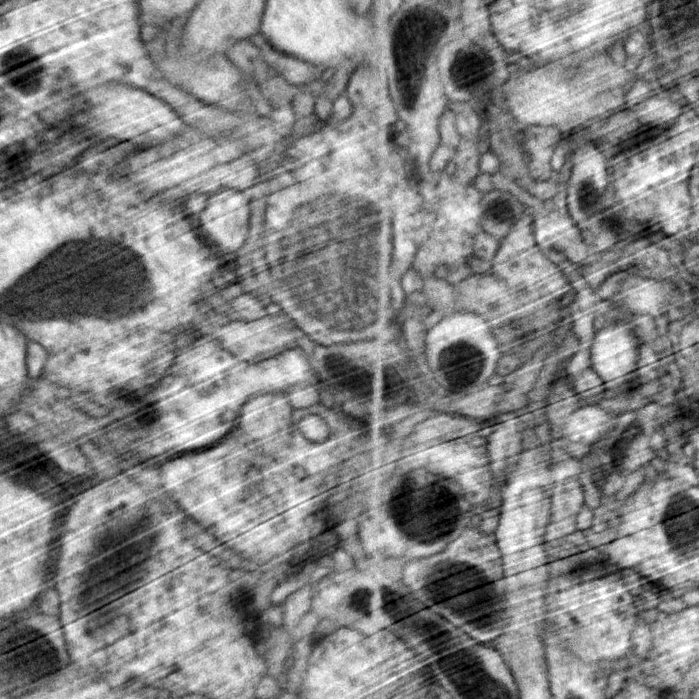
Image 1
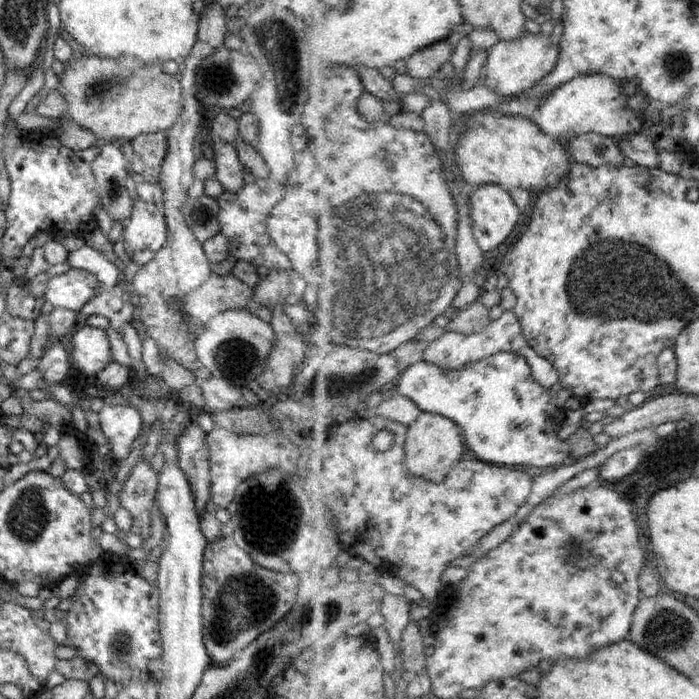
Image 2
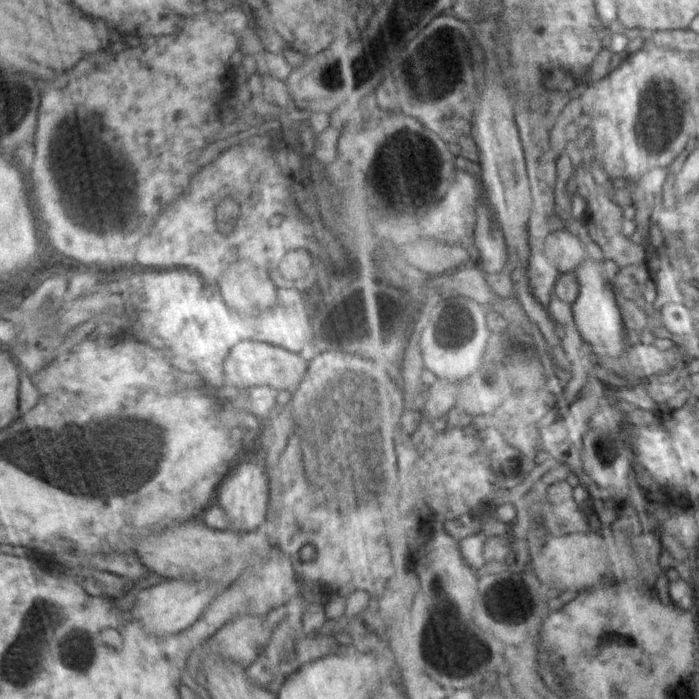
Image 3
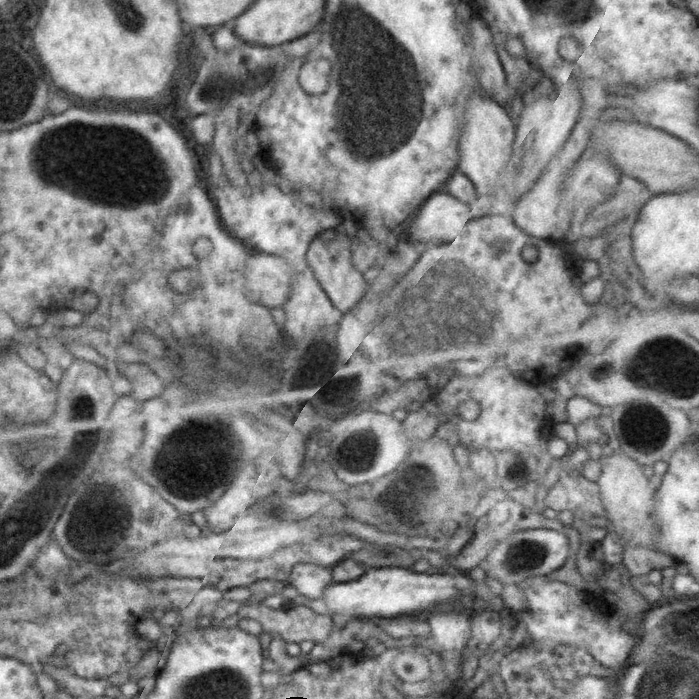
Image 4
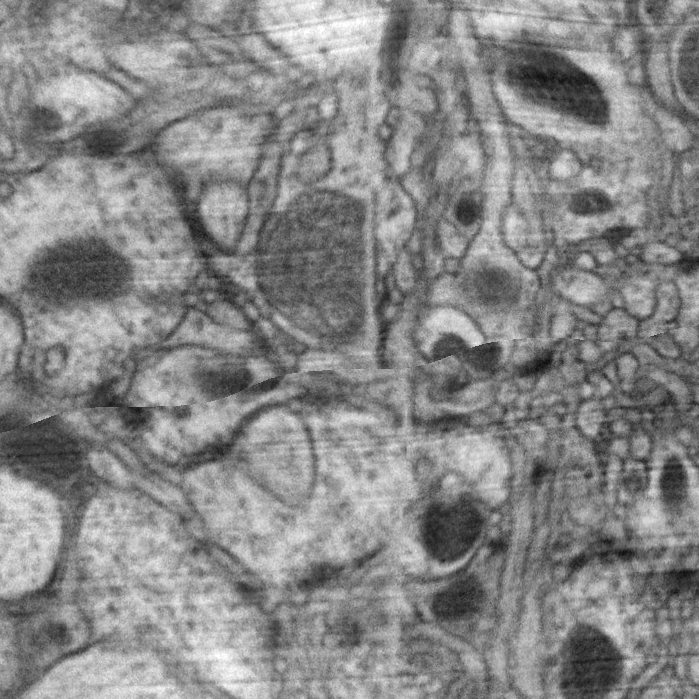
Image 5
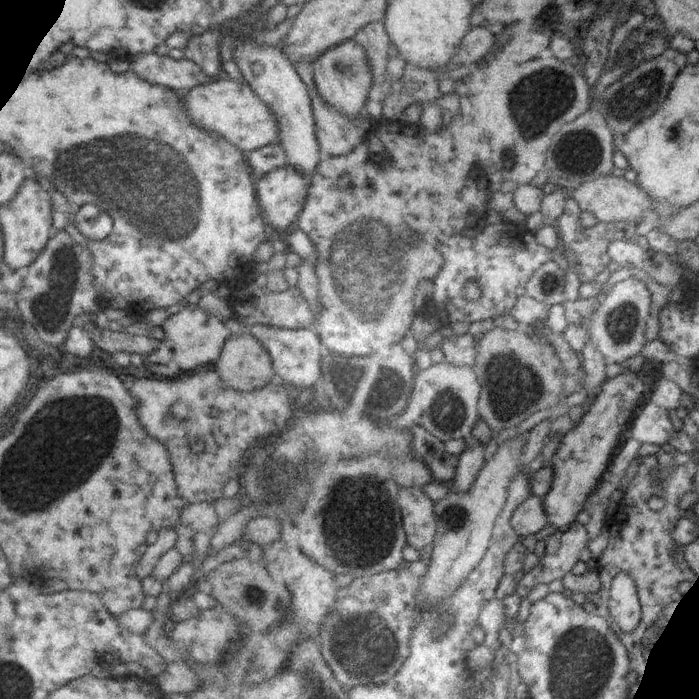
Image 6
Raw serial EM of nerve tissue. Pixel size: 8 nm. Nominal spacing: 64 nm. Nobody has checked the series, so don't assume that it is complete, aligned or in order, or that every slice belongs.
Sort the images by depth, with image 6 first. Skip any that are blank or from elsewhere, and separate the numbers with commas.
6, 4, 3, 1, 2, 5

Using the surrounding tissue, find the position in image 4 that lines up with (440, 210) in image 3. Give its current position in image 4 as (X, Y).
(234, 484)

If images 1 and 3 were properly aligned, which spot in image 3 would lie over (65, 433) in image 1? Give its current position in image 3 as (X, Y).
(50, 314)

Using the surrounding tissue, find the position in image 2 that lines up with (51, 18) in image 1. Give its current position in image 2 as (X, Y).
(643, 14)

